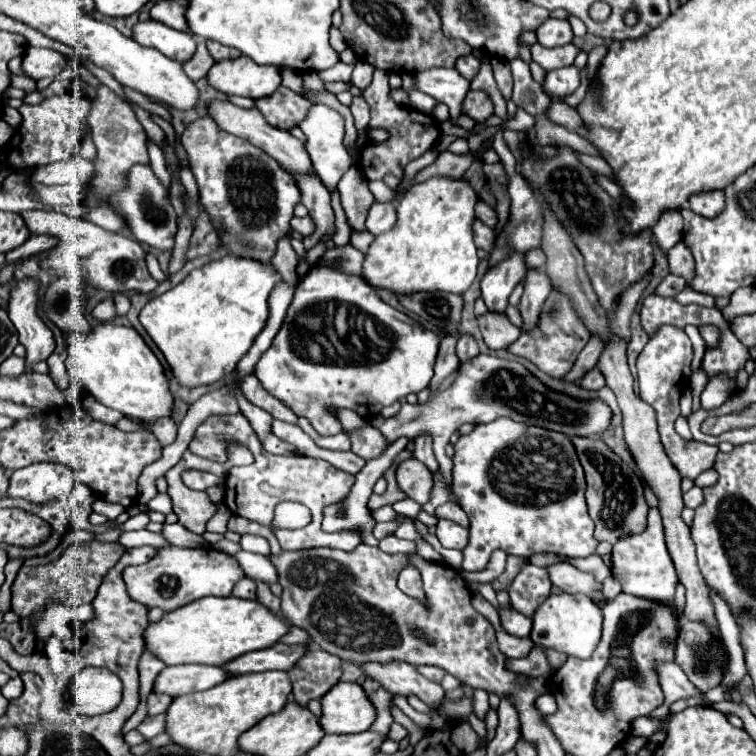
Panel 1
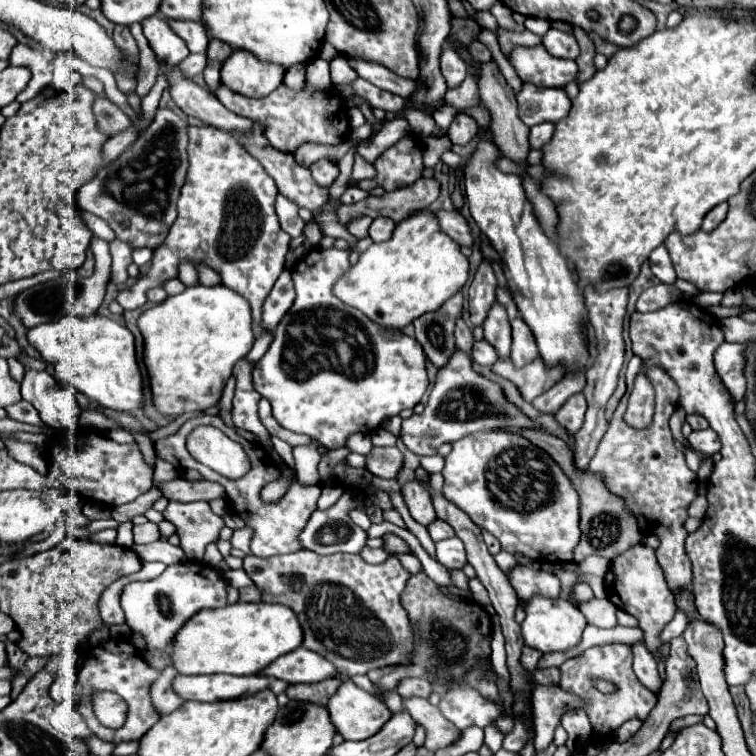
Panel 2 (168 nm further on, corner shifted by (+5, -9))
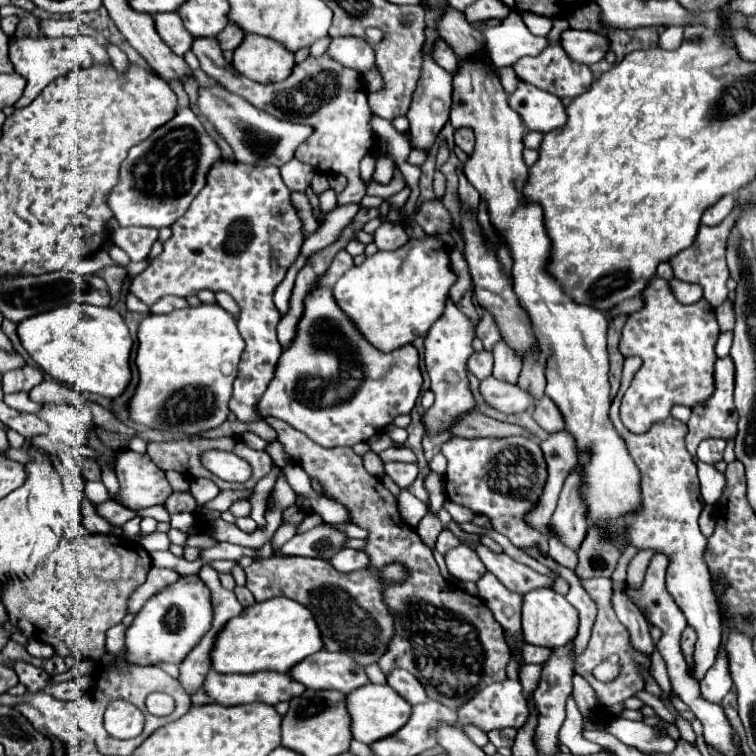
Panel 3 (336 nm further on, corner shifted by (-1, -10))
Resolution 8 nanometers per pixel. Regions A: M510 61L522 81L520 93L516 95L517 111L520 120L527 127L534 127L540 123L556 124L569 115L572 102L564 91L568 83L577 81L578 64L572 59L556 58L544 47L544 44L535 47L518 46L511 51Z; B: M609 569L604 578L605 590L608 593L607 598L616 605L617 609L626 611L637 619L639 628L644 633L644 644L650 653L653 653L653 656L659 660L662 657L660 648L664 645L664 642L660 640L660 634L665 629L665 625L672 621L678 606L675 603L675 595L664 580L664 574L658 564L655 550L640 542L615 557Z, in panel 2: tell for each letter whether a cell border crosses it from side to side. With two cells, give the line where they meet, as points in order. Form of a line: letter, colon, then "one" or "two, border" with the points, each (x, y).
A: two, border (523, 83), (543, 87), (563, 89)
B: one

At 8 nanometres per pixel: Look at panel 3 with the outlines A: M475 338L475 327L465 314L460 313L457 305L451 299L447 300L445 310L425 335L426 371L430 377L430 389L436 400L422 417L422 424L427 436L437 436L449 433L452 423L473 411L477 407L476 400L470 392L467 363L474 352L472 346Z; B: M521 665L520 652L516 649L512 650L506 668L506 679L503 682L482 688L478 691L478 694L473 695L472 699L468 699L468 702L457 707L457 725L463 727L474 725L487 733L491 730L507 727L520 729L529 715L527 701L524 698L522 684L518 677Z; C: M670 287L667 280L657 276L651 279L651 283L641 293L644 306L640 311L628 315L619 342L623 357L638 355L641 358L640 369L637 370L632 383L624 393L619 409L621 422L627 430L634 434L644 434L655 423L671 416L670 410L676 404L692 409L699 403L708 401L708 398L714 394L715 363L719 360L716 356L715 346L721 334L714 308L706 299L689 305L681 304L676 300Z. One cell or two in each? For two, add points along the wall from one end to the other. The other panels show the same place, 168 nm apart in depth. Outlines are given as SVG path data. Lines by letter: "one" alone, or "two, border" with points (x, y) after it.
A: one
B: one
C: one

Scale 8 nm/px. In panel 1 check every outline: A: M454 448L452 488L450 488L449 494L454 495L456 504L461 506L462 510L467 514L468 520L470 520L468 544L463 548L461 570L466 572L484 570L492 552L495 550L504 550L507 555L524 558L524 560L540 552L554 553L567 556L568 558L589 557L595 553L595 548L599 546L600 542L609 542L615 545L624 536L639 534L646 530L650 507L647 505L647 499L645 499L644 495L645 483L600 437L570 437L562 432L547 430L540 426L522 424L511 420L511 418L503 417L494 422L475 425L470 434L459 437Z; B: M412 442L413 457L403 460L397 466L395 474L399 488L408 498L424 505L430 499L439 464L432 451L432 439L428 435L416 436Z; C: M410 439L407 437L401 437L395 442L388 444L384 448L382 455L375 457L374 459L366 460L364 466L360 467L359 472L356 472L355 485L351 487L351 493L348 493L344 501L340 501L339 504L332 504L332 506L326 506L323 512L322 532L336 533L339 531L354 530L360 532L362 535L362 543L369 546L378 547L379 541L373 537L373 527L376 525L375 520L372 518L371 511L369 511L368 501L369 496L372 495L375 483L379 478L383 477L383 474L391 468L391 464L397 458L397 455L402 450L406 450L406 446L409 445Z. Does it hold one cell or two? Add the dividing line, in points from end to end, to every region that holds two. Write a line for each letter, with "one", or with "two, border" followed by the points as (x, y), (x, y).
A: two, border (572, 437), (571, 442), (584, 471), (587, 513), (594, 525), (594, 537), (599, 542)
B: two, border (413, 457), (418, 459), (434, 474)
C: one

